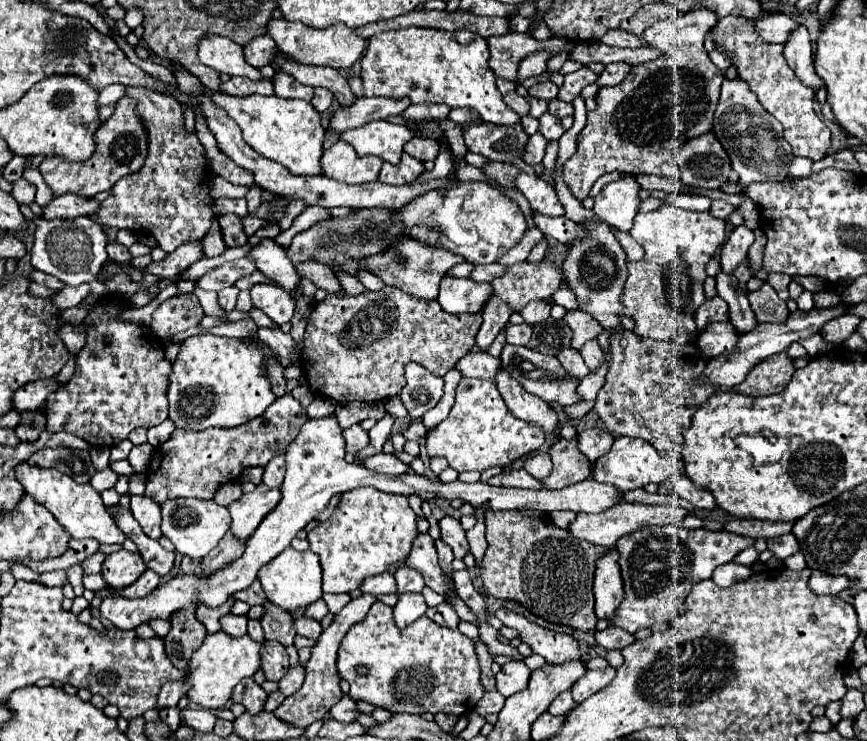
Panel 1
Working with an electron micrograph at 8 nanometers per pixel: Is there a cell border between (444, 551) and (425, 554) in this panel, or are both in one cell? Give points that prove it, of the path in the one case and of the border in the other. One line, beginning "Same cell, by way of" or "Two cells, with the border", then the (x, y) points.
Two cells, with the border (435, 540), (434, 548), (437, 552), (440, 568), (445, 572), (445, 575), (450, 578)

